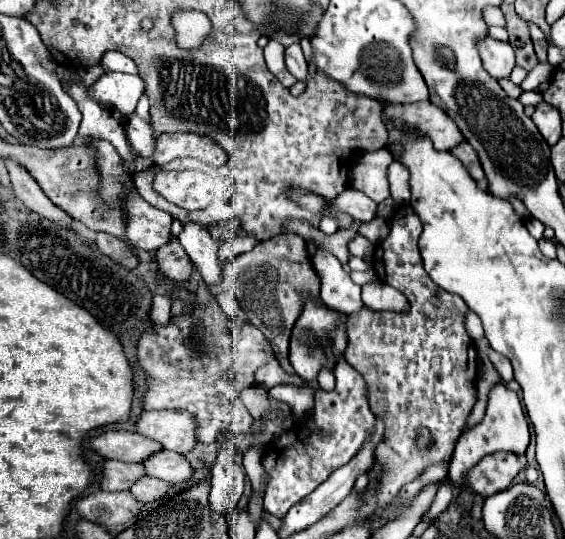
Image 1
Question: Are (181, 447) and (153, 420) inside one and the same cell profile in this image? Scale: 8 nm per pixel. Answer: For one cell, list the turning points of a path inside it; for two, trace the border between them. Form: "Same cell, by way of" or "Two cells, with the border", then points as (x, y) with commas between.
Same cell, by way of (171, 430)

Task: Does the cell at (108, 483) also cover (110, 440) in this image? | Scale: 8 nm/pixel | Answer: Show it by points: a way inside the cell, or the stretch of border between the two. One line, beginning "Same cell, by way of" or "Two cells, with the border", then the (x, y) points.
Two cells, with the border (106, 460), (110, 459), (122, 462), (133, 462), (142, 464)

